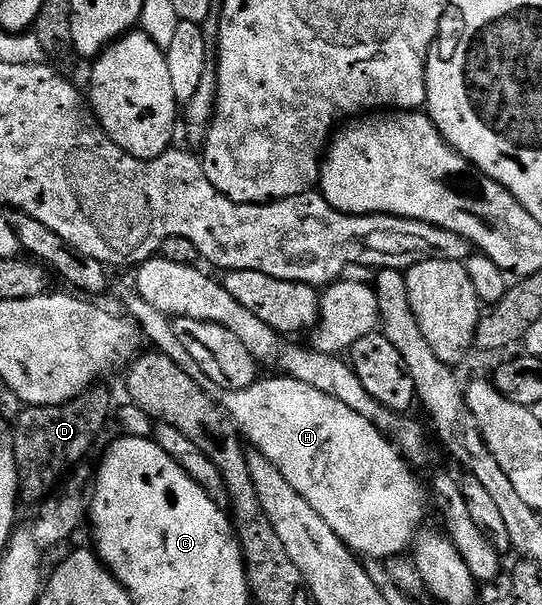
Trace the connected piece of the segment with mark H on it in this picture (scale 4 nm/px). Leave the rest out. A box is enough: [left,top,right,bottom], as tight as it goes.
[189,366,428,561]

